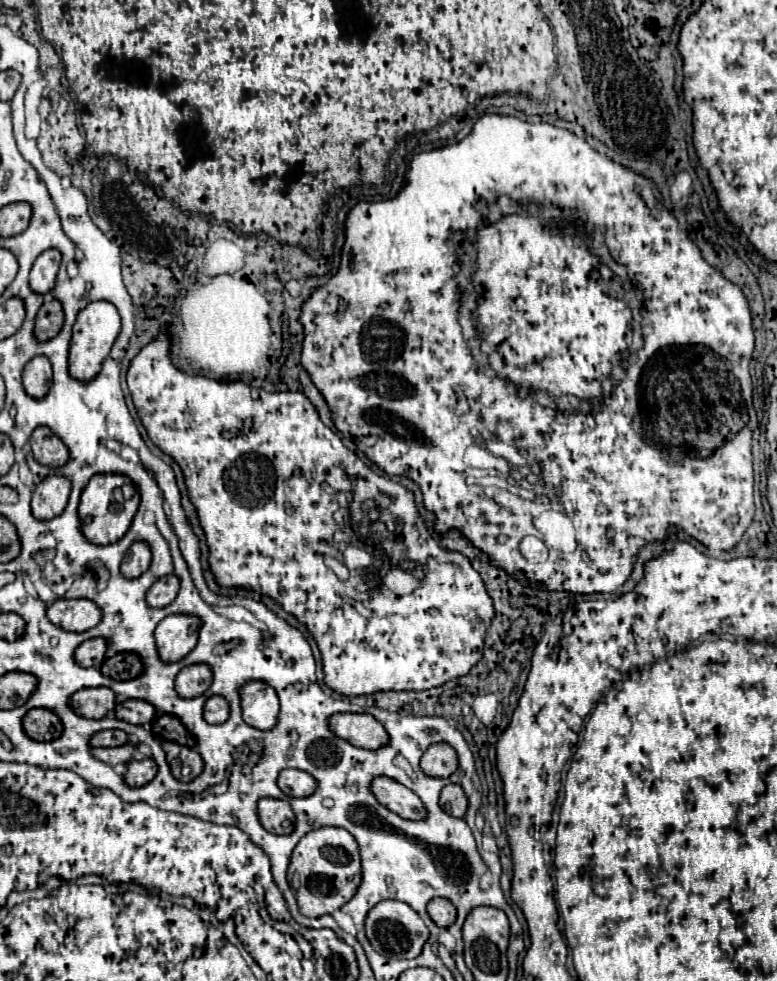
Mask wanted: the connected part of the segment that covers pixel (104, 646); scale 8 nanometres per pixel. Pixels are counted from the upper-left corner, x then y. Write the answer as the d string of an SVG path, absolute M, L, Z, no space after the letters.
M92 638L92 640L86 640L82 642L78 648L76 648L76 662L84 668L92 666L92 668L100 668L102 662L104 662L104 654L108 650L108 640L106 638Z

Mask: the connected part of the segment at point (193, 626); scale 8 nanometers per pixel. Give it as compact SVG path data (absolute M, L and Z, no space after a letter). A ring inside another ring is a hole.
M190 614L166 616L154 632L160 658L164 662L182 660L198 644L200 626L202 626L202 620L198 616L190 616Z

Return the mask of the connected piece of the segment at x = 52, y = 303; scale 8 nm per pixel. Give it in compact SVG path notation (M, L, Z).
M48 298L36 314L36 328L34 334L38 340L54 338L64 324L64 310L56 298Z

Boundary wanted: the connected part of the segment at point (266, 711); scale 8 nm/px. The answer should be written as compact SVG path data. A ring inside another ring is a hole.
M248 682L248 686L240 690L240 696L242 696L242 716L246 724L264 732L276 726L280 704L276 692L268 684Z

